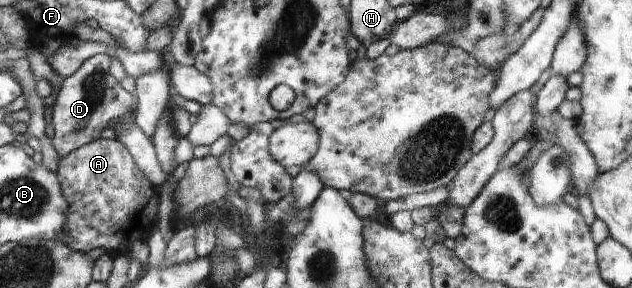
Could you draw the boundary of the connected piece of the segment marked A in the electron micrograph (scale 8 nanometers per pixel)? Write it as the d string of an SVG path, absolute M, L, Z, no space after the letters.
M96 138L67 156L59 158L56 174L62 195L67 199L68 204L67 216L62 229L64 237L61 241L68 244L74 251L86 254L92 249L102 249L116 259L122 254L130 254L132 242L136 239L147 242L149 232L158 221L160 190L148 181L123 143L117 139Z

